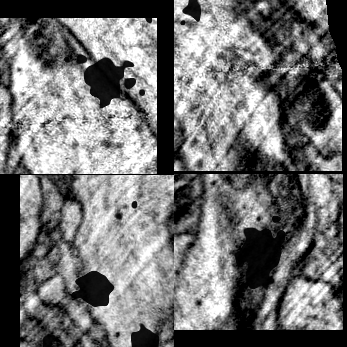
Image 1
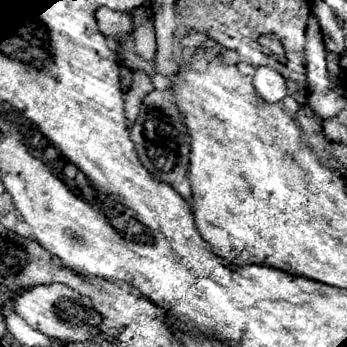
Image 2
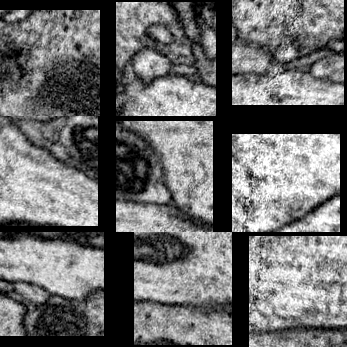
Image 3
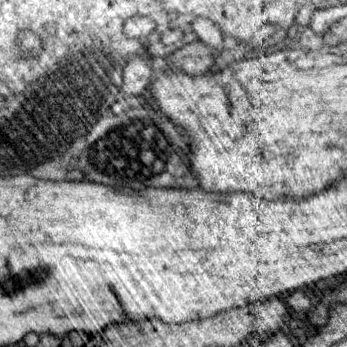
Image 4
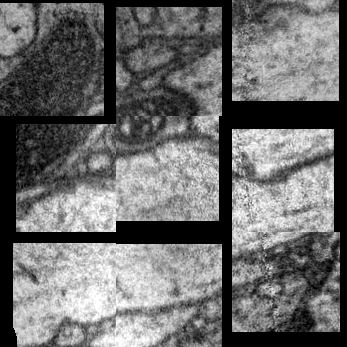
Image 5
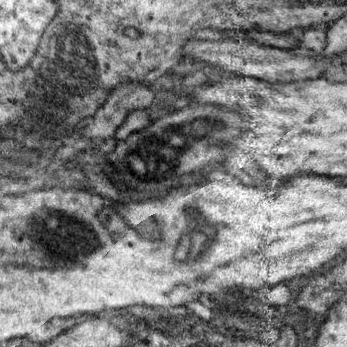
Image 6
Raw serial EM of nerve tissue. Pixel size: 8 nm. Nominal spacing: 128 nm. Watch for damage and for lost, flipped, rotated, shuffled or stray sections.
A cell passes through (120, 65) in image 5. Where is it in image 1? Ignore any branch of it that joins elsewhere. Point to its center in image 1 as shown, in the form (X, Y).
(71, 218)

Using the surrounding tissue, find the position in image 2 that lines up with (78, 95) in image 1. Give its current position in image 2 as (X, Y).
(295, 236)

